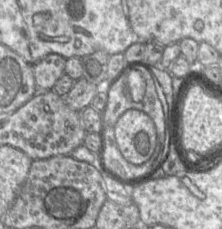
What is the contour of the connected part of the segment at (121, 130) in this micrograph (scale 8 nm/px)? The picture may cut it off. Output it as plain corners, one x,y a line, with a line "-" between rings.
138,109
125,111
115,125
115,138
123,161
140,165
153,157
157,131
152,118

